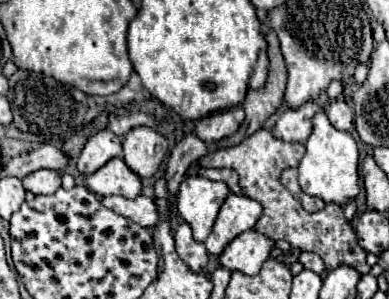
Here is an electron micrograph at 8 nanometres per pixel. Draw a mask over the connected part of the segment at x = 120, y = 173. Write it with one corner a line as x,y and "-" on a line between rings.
112,158
100,170
86,178
86,186
98,196
120,194
124,198
136,198
142,192
142,180
134,174
122,158

